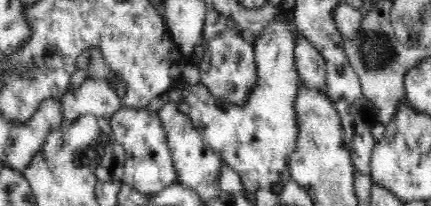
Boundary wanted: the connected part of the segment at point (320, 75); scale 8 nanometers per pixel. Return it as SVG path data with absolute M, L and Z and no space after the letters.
M296 32L295 41L294 60L299 81L307 85L316 85L320 90L324 90L327 86L324 57L301 32Z

